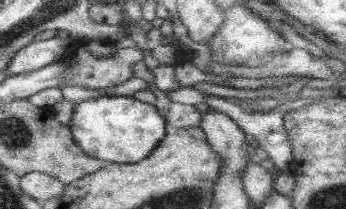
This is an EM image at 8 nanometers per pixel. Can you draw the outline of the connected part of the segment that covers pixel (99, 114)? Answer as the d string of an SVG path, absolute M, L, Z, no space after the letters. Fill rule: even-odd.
M101 96L79 102L68 123L70 138L89 158L103 163L133 164L149 155L163 139L166 123L154 106L123 96Z

